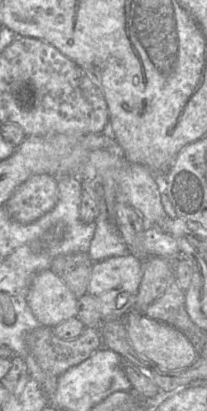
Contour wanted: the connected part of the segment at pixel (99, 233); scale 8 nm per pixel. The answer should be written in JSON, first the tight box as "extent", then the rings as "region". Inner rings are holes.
{"extent":[87,210,130,262],"region":[[[105,210],[92,223],[95,226],[95,232],[87,253],[93,262],[130,253],[117,230],[105,217]]]}

